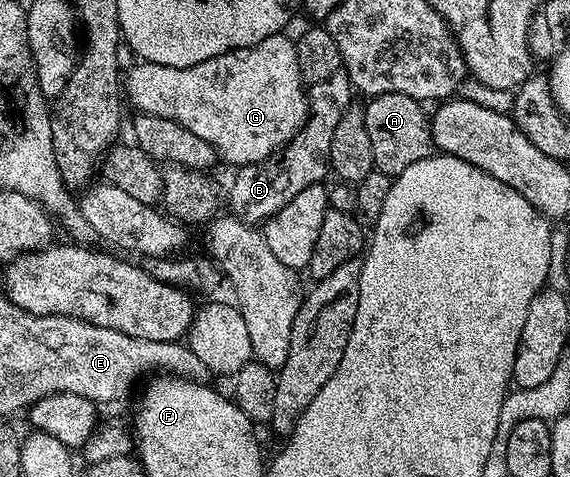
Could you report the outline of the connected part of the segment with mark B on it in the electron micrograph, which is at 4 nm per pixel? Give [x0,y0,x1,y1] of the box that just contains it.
[228,72,356,224]

